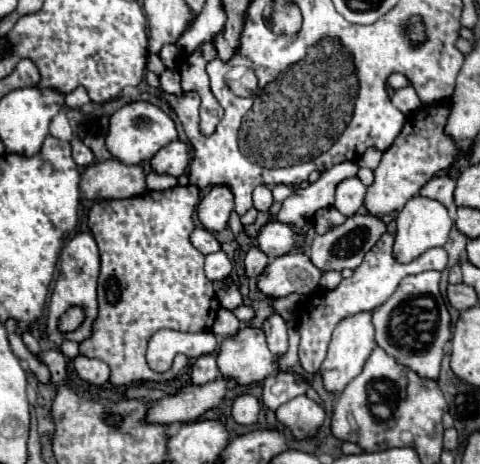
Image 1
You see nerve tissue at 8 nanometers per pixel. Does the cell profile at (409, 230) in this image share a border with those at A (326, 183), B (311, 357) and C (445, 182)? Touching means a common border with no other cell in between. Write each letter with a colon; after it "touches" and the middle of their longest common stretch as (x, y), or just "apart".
A: apart
B: touches (412, 259)
C: touches (440, 202)

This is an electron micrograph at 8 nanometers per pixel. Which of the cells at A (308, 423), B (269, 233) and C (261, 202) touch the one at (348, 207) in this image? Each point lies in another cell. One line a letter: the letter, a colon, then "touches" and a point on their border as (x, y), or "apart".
A: apart
B: apart
C: apart

